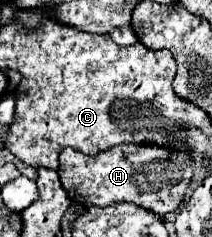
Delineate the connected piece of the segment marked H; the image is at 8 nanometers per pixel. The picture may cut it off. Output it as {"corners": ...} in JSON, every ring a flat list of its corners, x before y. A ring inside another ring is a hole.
{"corners":[[122,144,96,156,64,148,60,152,58,174,70,200,86,208,132,202,158,216,166,216,182,204,194,176,194,160,190,152,170,152,168,148,158,148,154,144]]}

